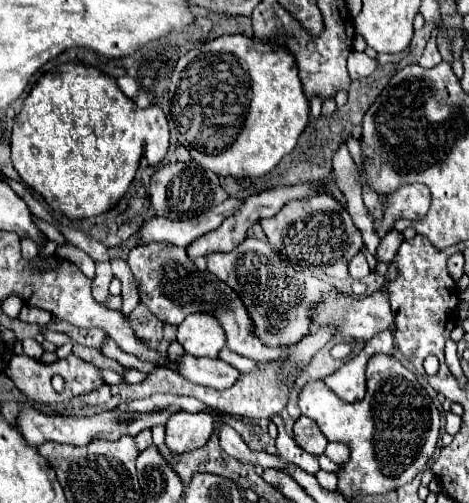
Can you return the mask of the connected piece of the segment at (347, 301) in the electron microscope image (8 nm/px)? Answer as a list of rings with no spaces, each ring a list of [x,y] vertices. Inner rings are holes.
[[[383,289],[365,299],[353,299],[349,295],[329,295],[323,303],[319,303],[319,307],[313,309],[313,327],[321,325],[337,325],[339,335],[347,339],[371,339],[381,331],[395,331],[395,321],[391,309],[387,307],[387,291]]]

